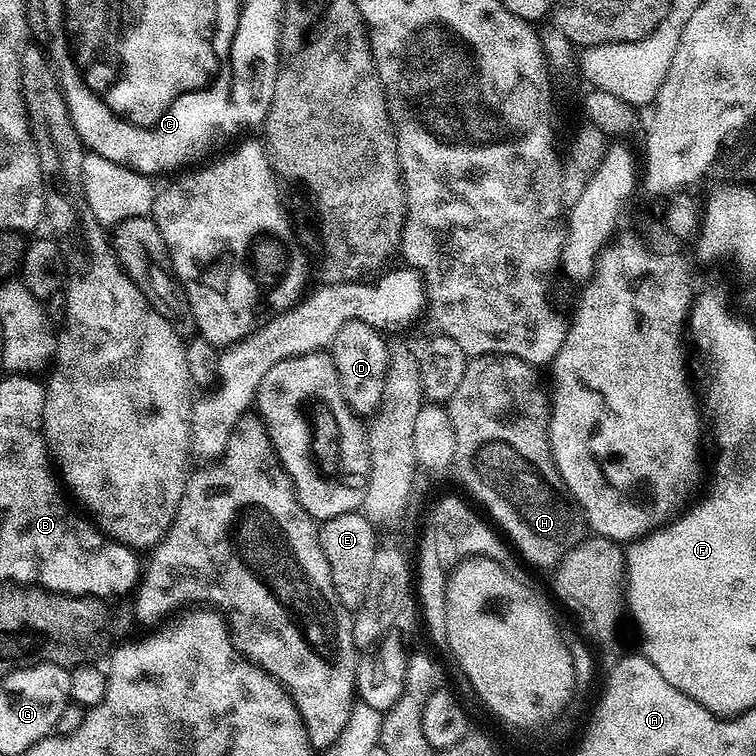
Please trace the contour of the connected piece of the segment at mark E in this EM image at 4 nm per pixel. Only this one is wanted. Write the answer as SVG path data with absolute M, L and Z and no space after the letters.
M357 510L338 514L319 525L320 545L322 554L326 554L326 562L330 562L330 582L334 582L334 594L338 594L338 602L342 602L342 606L346 606L350 610L362 606L362 602L366 598L366 586L370 586L370 566L374 566L374 554L378 547L376 532L372 529L371 523L373 524L373 521L363 511Z

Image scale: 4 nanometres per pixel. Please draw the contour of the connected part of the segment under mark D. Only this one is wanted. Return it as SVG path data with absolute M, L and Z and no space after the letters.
M351 320L334 334L330 345L330 355L334 362L334 370L338 374L338 386L342 390L342 398L350 406L357 417L371 417L379 409L384 398L384 383L388 374L390 347L384 341L385 333L366 322Z

